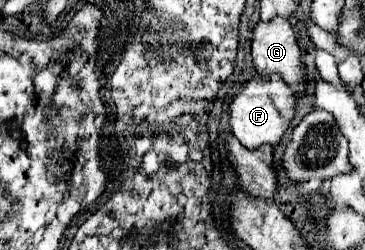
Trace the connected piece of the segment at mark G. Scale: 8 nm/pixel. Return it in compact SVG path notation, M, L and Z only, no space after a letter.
M275 18L271 22L259 22L253 30L253 44L251 44L251 56L257 74L269 76L269 74L279 74L285 84L293 90L295 96L303 96L307 88L307 70L301 60L301 50L297 46L295 32L291 24L285 18Z

